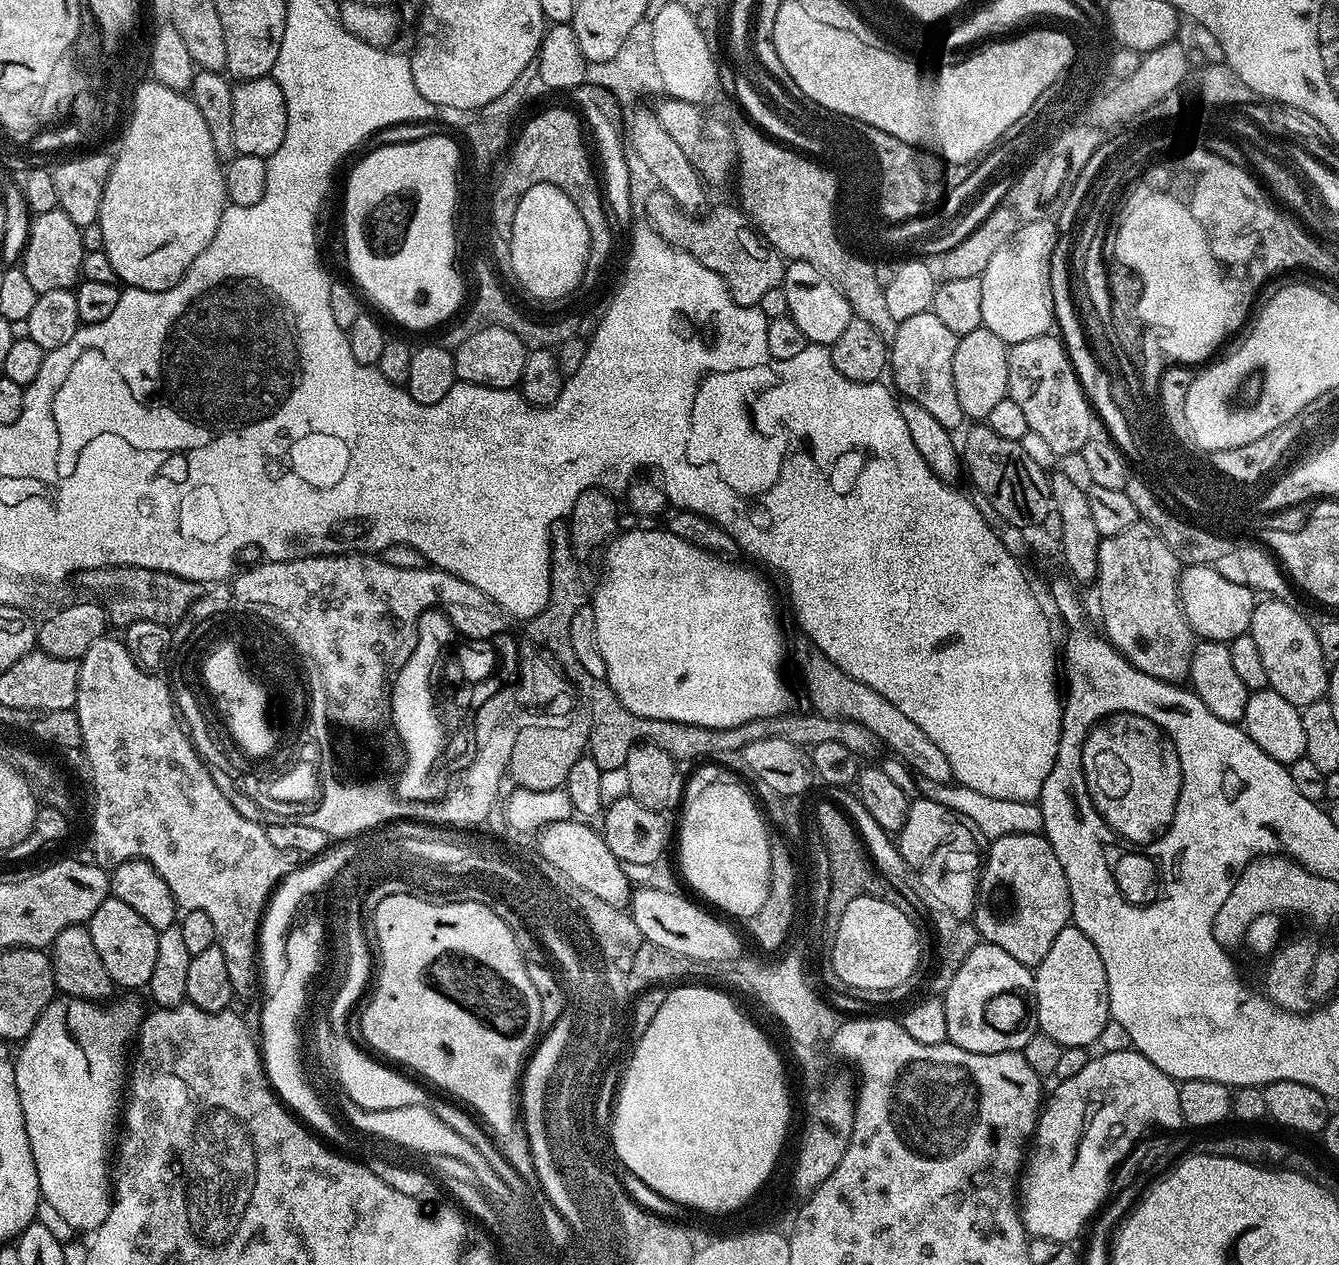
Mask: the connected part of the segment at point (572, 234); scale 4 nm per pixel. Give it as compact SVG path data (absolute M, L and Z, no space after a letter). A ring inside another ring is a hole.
M539 184L530 186L526 194L518 202L514 214L514 226L508 256L512 259L512 272L516 280L536 300L560 300L568 296L577 287L581 287L584 271L588 265L590 250L590 234L586 230L586 222L582 222L582 214L578 214L578 206L558 186Z

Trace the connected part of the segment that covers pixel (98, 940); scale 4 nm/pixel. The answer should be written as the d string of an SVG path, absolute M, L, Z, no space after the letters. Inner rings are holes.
M109 895L102 906L94 910L86 927L90 938L94 938L94 950L98 950L98 958L102 958L102 966L106 966L113 985L143 989L150 982L150 974L154 974L154 962L158 959L160 937L150 922L144 921L131 906L126 906L126 902Z

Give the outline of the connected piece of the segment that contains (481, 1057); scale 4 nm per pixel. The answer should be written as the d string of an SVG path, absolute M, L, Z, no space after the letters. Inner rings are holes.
M403 892L383 898L382 901L374 905L376 913L372 916L372 924L376 927L376 940L380 943L380 977L375 977L374 986L376 982L376 989L372 992L372 1001L365 1006L364 1017L360 1020L360 1028L364 1031L365 1042L363 1041L363 1043L373 1053L381 1052L381 1054L376 1054L381 1057L389 1056L389 1058L384 1057L389 1061L397 1060L397 1062L392 1061L397 1065L405 1064L405 1066L400 1065L405 1069L413 1068L413 1070L408 1070L415 1073L417 1077L425 1076L425 1078L420 1078L427 1081L429 1085L437 1084L441 1088L441 1090L439 1089L441 1093L455 1098L461 1105L471 1109L482 1121L483 1127L490 1133L493 1143L496 1144L496 1148L505 1156L506 1160L510 1161L519 1171L527 1171L532 1165L532 1152L527 1131L524 1129L518 1089L522 1084L522 1069L538 1040L536 1032L538 1033L540 1028L542 1010L536 1006L534 982L530 982L519 942L511 937L506 922L494 910L485 905L480 905L476 901L458 901L456 899L448 902L450 904L435 904L432 900L423 900L421 896L420 894L408 895Z

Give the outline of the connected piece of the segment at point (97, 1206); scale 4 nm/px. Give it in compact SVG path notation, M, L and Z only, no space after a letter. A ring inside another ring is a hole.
M63 994L57 995L44 1007L44 1012L38 1018L34 1030L30 1030L30 1034L19 1045L20 1053L17 1051L14 1056L18 1102L22 1102L22 1114L26 1122L26 1138L30 1138L30 1150L34 1154L34 1166L38 1170L38 1186L40 1187L43 1203L54 1206L54 1210L58 1210L59 1216L72 1227L73 1233L76 1234L95 1232L98 1226L102 1226L102 1222L106 1222L106 1218L112 1209L114 1192L110 1187L110 1164L108 1168L108 1159L111 1156L113 1159L114 1145L118 1140L118 1125L122 1120L122 1097L126 1092L126 1061L130 1056L130 1045L137 1035L141 1020L146 1015L145 1009L140 1009L140 1004L136 1000L120 1000L117 1004L111 1004L105 1006L95 1000L83 1000Z

